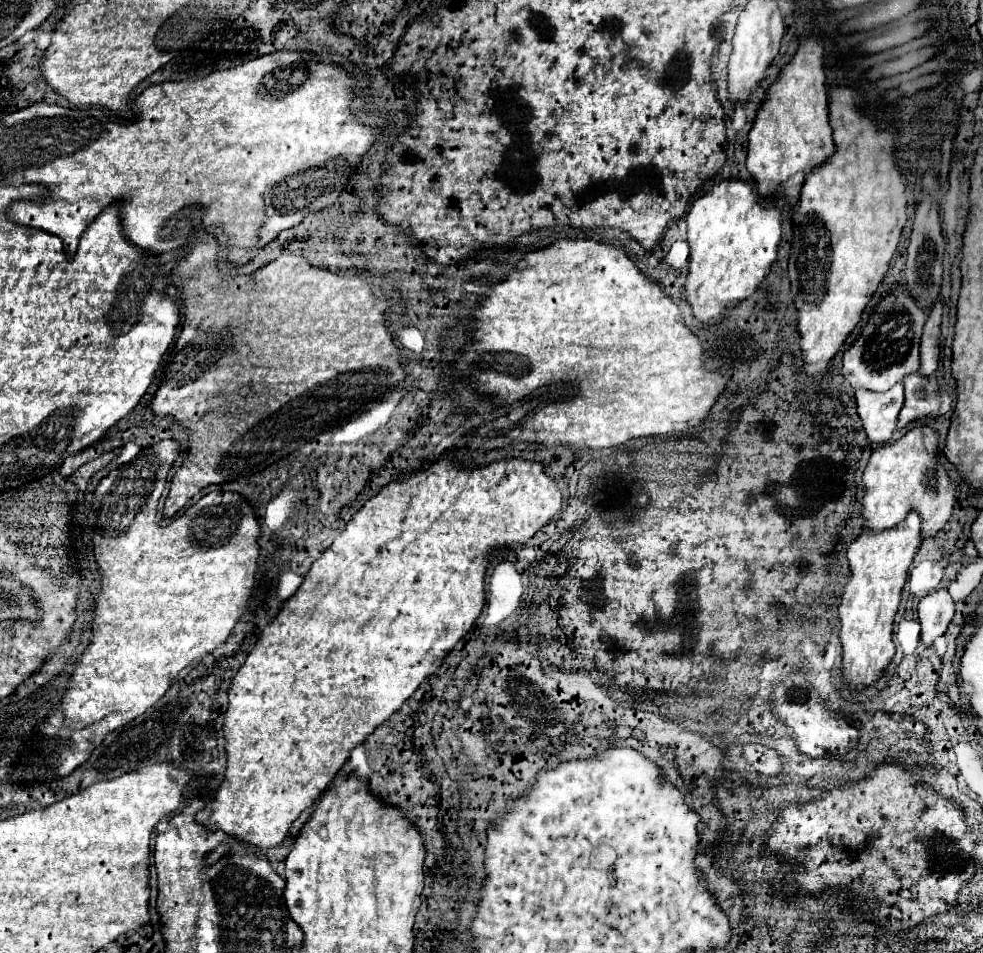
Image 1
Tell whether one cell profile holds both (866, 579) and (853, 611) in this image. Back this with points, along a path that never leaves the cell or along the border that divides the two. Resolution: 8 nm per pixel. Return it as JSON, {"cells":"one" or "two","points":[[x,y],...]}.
{"cells":"one","points":[[862,595]]}

